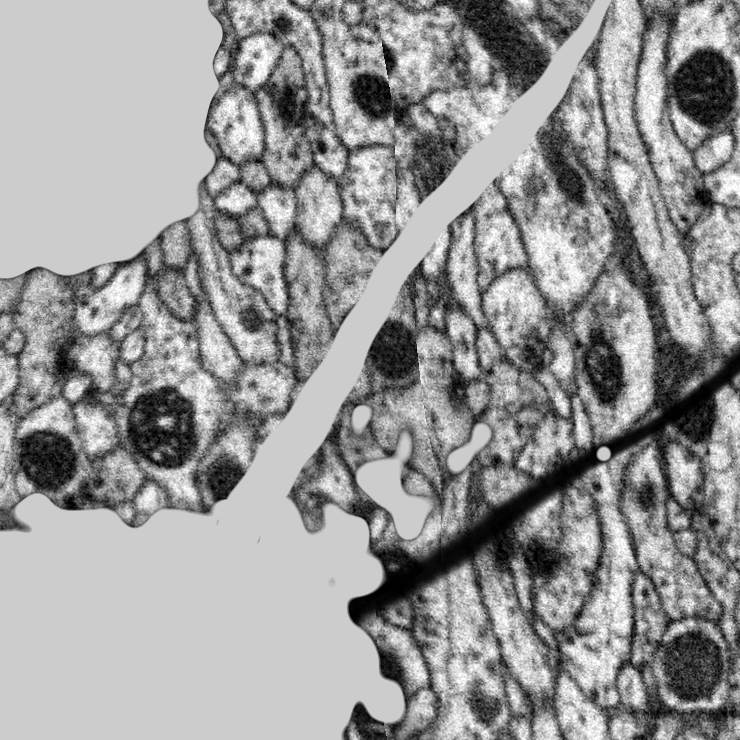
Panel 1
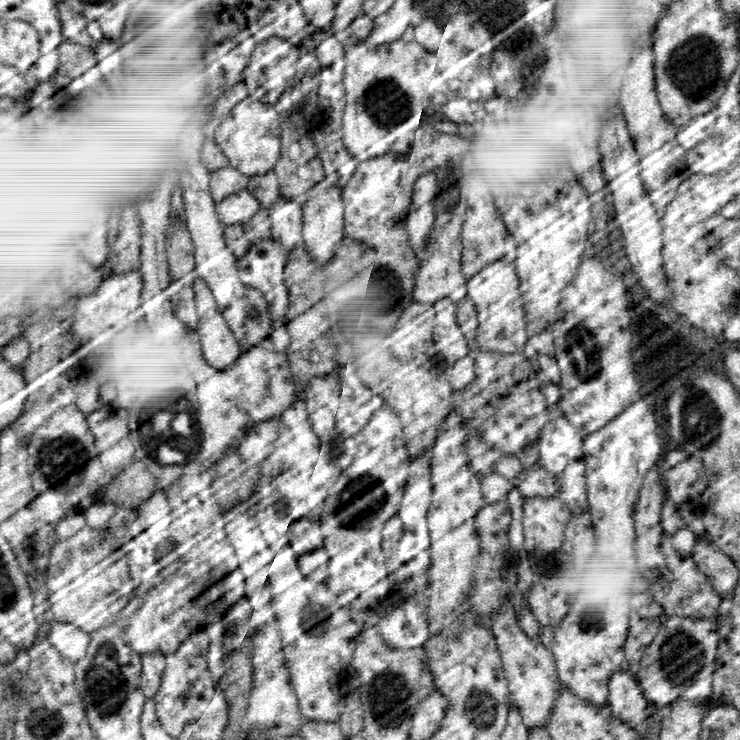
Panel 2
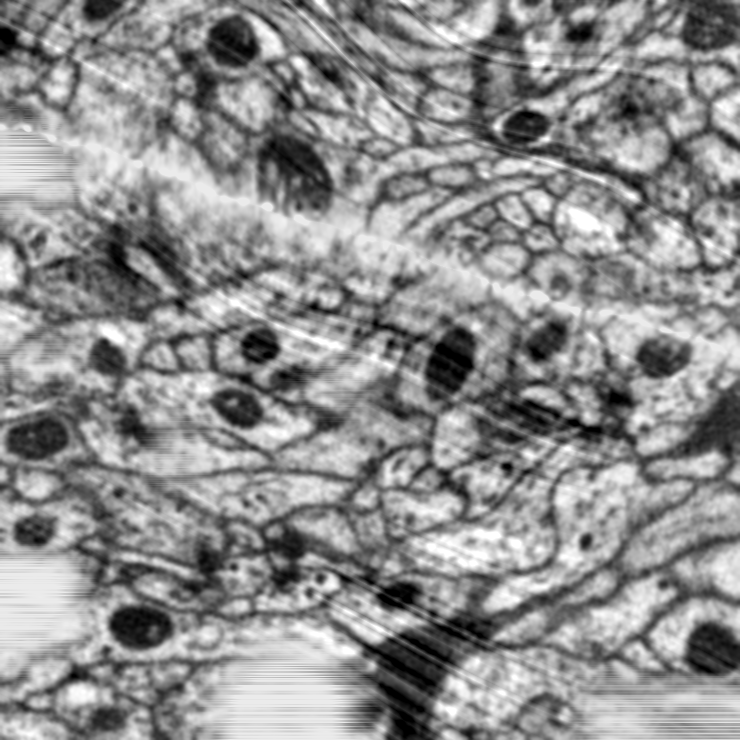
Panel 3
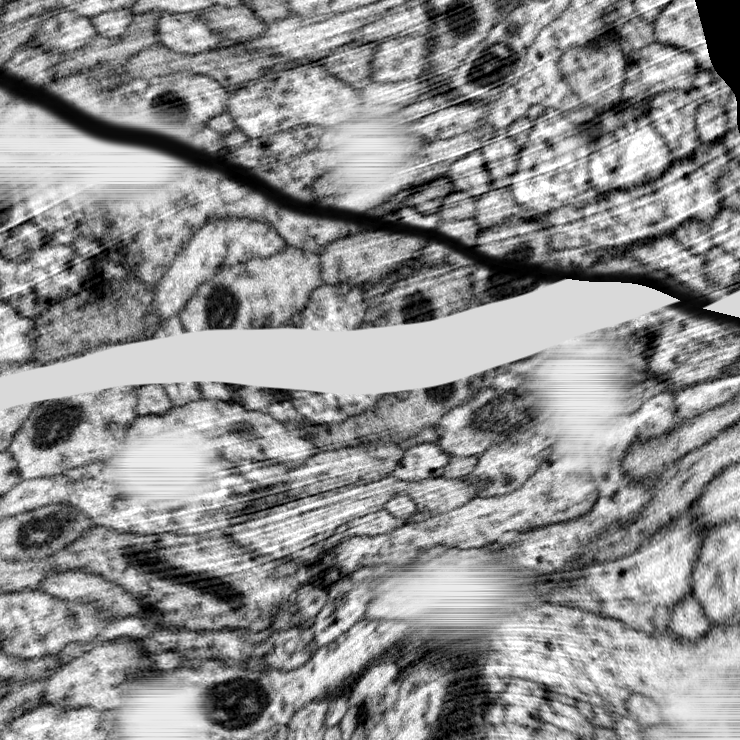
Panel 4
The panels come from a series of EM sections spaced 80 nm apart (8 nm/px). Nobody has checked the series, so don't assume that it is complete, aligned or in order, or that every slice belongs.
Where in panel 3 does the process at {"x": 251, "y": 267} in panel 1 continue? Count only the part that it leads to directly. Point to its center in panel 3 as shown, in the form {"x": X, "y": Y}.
{"x": 461, "y": 242}

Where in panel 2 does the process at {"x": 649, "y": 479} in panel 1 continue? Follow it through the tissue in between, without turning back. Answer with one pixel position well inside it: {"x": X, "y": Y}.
{"x": 679, "y": 585}

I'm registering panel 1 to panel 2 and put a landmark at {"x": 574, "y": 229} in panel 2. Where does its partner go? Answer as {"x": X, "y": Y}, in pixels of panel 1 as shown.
{"x": 594, "y": 255}

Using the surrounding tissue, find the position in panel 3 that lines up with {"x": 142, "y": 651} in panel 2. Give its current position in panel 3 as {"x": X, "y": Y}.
{"x": 83, "y": 177}

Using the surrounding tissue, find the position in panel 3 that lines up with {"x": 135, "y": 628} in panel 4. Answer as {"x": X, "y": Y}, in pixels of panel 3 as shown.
{"x": 84, "y": 548}

